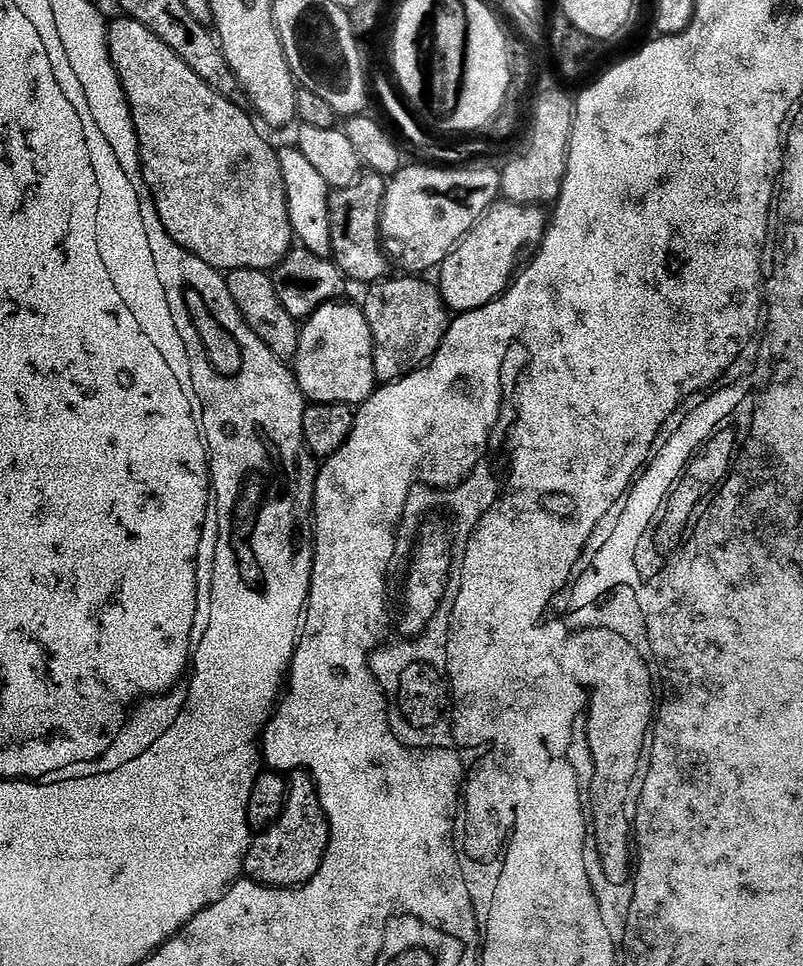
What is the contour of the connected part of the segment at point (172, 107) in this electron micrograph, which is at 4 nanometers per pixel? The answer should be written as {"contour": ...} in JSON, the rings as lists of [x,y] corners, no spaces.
{"contour":[[[119,19],[108,24],[108,56],[128,99],[141,157],[160,156],[160,196],[154,200],[157,221],[166,227],[174,242],[221,273],[239,268],[268,272],[275,268],[294,248],[289,223],[268,224],[272,220],[270,206],[279,207],[282,202],[282,171],[275,147],[264,140],[256,129],[257,121],[232,101],[235,99],[210,90],[142,22]]]}

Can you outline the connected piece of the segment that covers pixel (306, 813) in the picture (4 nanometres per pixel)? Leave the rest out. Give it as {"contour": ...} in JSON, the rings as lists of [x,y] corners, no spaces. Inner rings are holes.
{"contour":[[[296,769],[287,777],[283,812],[276,823],[259,831],[244,861],[247,879],[268,888],[299,888],[308,884],[321,868],[329,844],[329,822],[322,810],[311,773]]]}

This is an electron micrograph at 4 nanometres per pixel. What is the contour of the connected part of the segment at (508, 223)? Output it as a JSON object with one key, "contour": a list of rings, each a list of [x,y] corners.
{"contour":[[[507,202],[493,204],[440,263],[438,287],[449,313],[473,312],[491,300],[497,300],[517,275],[516,263],[540,247],[545,231],[546,212],[543,207]]]}

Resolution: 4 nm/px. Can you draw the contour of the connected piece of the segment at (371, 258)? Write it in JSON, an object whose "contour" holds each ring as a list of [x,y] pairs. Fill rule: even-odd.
{"contour":[[[365,171],[352,185],[328,194],[331,259],[349,281],[361,280],[364,286],[389,275],[390,261],[380,238],[380,206],[384,203],[385,187],[385,177]]]}

